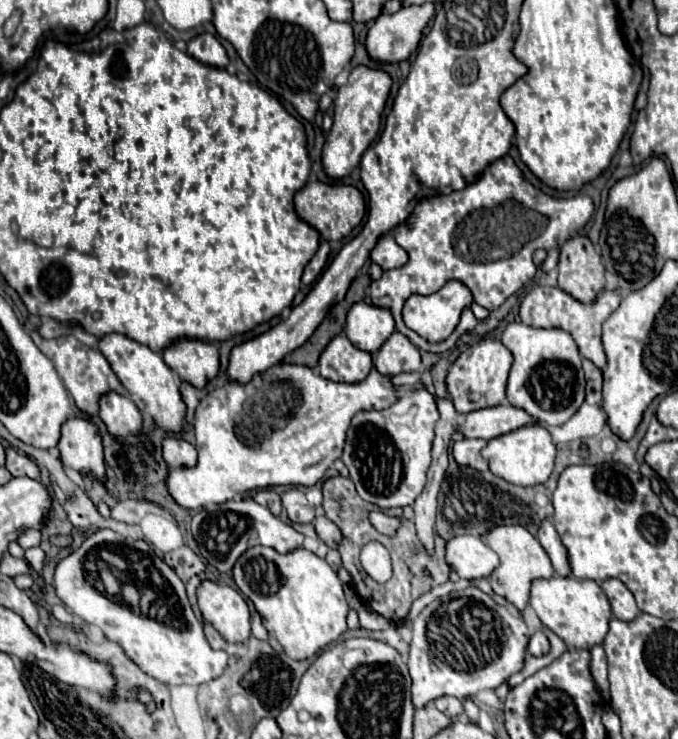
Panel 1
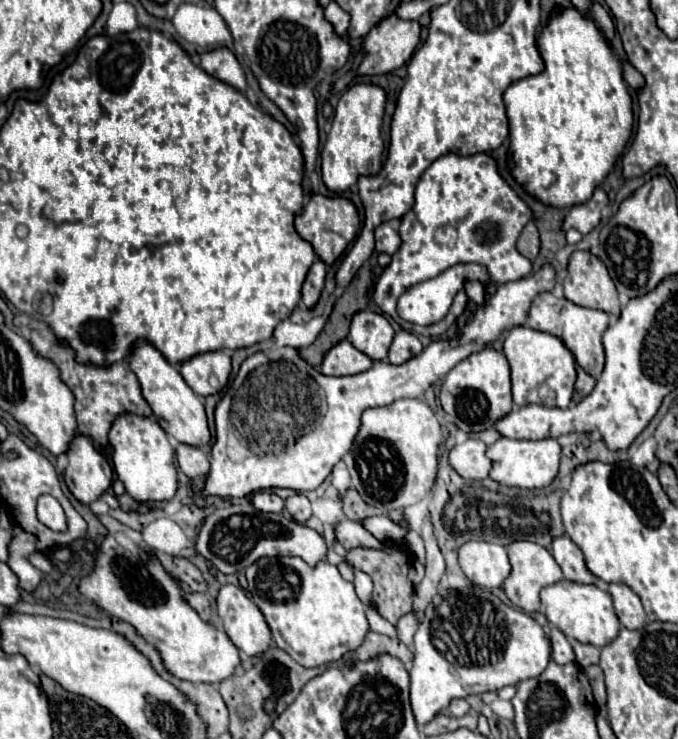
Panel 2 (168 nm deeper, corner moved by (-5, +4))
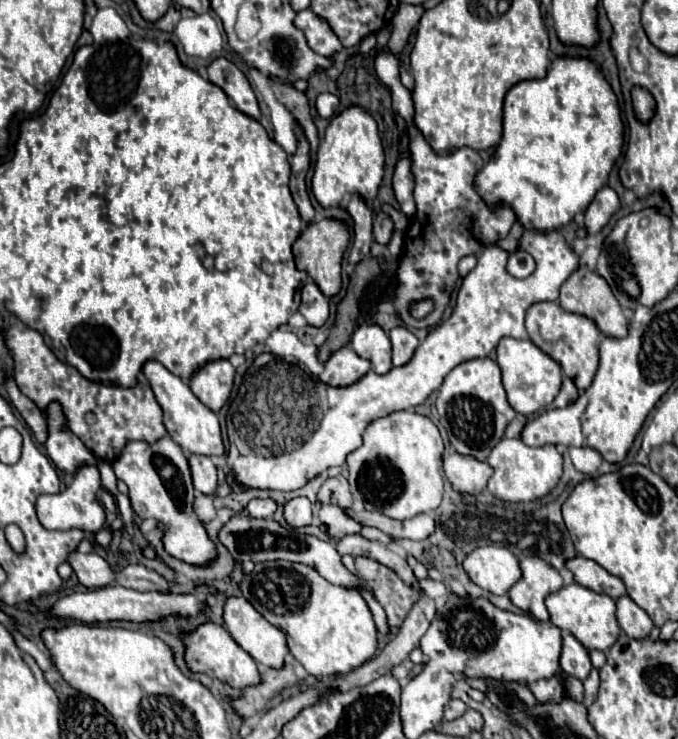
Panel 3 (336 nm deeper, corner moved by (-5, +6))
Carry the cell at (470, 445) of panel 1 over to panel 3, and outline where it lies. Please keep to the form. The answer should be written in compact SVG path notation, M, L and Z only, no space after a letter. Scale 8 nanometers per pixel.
M451 453L443 459L443 473L455 491L479 495L485 491L493 471L487 461L477 461L465 455Z

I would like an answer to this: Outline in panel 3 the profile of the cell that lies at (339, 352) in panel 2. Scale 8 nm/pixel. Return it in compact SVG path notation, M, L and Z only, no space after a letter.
M343 347L329 357L319 379L331 387L347 387L357 383L369 369L371 363L367 359L361 359L359 355L355 355L355 351Z

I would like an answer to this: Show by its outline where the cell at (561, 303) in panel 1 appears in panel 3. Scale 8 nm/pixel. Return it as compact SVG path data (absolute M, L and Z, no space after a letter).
M535 303L529 307L527 317L525 317L525 327L529 333L529 339L551 359L555 359L561 365L563 375L573 379L579 391L585 391L591 385L591 379L597 371L599 363L599 345L603 339L603 334L599 333L597 325L575 313L563 311L557 303Z

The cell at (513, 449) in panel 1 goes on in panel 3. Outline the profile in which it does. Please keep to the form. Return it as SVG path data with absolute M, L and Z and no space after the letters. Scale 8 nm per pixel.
M501 439L501 443L491 451L487 463L493 467L493 475L489 479L489 491L501 501L535 501L545 497L561 479L563 459L555 445L529 447L521 439Z

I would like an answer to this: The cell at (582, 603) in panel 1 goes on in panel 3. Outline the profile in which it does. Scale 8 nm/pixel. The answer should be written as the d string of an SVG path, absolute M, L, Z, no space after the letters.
M573 583L573 585L559 589L557 593L551 593L545 599L545 603L551 615L551 623L575 635L587 649L607 651L619 639L621 627L615 619L615 601L609 595L601 595L579 583Z

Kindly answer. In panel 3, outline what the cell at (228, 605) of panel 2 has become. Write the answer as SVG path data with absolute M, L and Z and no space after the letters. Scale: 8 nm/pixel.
M229 597L225 603L225 629L231 633L231 637L261 665L265 667L273 667L273 669L281 669L285 665L285 655L289 653L287 649L287 641L281 629L277 629L275 625L271 625L261 613L255 611L255 607L251 603L247 603L247 599L243 597Z

